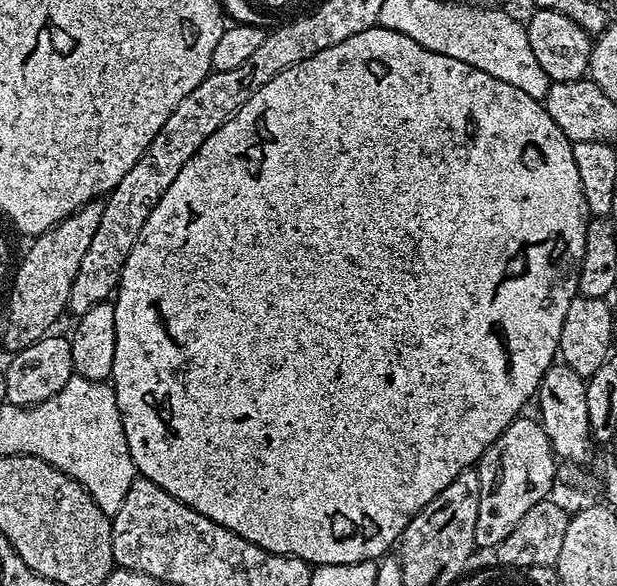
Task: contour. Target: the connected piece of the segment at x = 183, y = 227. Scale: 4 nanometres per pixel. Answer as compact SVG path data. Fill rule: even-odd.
M374 27L374 28L371 28L371 29L368 29L368 30L367 30L367 31L359 31L359 35L351 35L351 37L350 37L350 38L349 38L349 39L343 39L343 43L335 43L335 47L327 47L327 48L326 48L326 49L324 49L324 50L323 50L323 51L319 51L319 52L318 52L318 53L316 53L316 54L315 54L315 55L311 55L311 56L310 56L310 57L308 57L308 58L307 58L307 59L303 59L303 60L302 60L302 61L300 61L300 62L299 62L299 63L298 63L298 65L292 65L292 66L291 66L291 67L287 67L287 68L286 68L286 69L284 69L284 70L283 70L283 72L282 72L282 73L280 73L280 74L279 74L279 75L275 75L275 76L274 76L274 77L272 77L272 78L271 78L271 80L269 80L269 81L268 81L268 82L267 82L267 83L263 83L263 87L259 87L259 91L255 91L255 92L254 92L254 93L253 93L253 94L252 94L252 95L251 95L251 99L247 99L247 103L243 103L243 107L239 107L239 111L238 111L238 112L237 112L237 113L234 113L234 114L233 114L233 116L231 116L231 117L228 117L228 119L227 119L227 120L226 120L226 121L225 121L225 122L224 122L224 123L223 123L223 127L219 127L219 131L215 131L215 132L214 132L214 133L212 133L212 135L210 135L210 136L209 136L209 138L207 138L207 140L206 140L206 141L205 141L205 142L204 142L204 143L203 143L203 147L199 147L199 151L195 151L195 155L191 155L191 159L187 159L187 163L183 163L183 171L179 171L179 175L175 175L175 179L174 179L174 181L172 181L172 183L171 183L171 187L167 187L167 191L163 191L163 195L162 195L162 196L161 196L161 198L159 198L159 200L158 200L158 201L156 201L156 203L154 203L154 205L153 205L153 210L152 210L152 211L151 211L151 215L147 215L147 223L143 223L143 227L142 227L142 228L141 228L141 230L140 230L140 231L139 231L139 235L138 235L138 236L137 236L137 238L136 238L136 239L135 239L135 243L134 243L134 244L133 244L133 246L132 246L132 247L131 247L131 251L130 251L130 252L129 252L129 254L128 254L128 255L127 255L127 259L126 259L126 260L125 260L125 262L124 262L124 263L123 263L123 267L122 267L122 268L121 268L121 280L120 280L120 281L118 281L118 283L117 283L117 288L116 288L116 290L115 290L115 304L114 304L114 321L115 321L115 351L114 351L114 361L113 361L113 372L112 372L112 376L111 376L111 384L112 384L112 386L113 386L113 393L114 393L114 395L116 395L116 397L117 397L117 406L118 406L118 407L119 407L119 411L120 411L120 412L121 412L121 422L122 422L122 423L123 423L123 431L124 431L124 432L125 432L125 438L126 438L126 439L127 439L127 447L128 447L128 448L129 448L129 450L130 450L130 451L131 451L131 459L132 459L132 460L133 460L133 468L134 468L134 470L136 470L136 472L137 472L137 473L138 473L138 474L140 474L140 476L143 476L143 477L146 477L146 479L147 479L147 480L148 480L148 481L150 481L150 482L151 482L151 483L155 483L155 484L156 484L156 485L158 485L158 486L159 486L159 487L163 487L163 491L167 491L167 492L168 492L168 493L169 493L169 494L170 494L170 495L172 495L172 496L173 496L173 497L174 497L174 498L175 498L175 499L179 499L179 500L180 500L180 501L181 501L181 502L183 502L183 504L185 504L185 505L186 505L186 506L187 506L187 507L191 507L191 508L192 508L192 509L194 509L194 510L195 510L195 511L199 511L199 512L200 512L200 513L202 513L202 514L203 514L203 515L204 515L204 516L205 516L205 517L206 517L206 518L207 518L207 519L211 519L211 520L212 520L212 521L214 521L214 522L215 522L215 523L219 523L219 524L220 524L220 525L222 525L222 526L223 526L223 527L227 527L227 528L228 528L228 529L230 529L230 530L231 530L231 532L232 532L232 533L234 533L234 534L235 534L235 535L239 535L239 536L240 536L240 537L242 537L242 538L243 538L243 539L247 539L247 540L248 540L248 541L250 541L250 542L251 542L251 543L255 543L255 544L256 544L256 545L258 545L258 547L259 547L259 548L260 548L260 549L266 549L266 550L267 550L267 552L269 552L269 553L283 553L283 554L285 554L285 556L286 556L286 557L298 557L298 558L299 558L299 559L303 559L303 560L304 560L304 561L308 561L308 562L309 562L309 564L310 564L310 566L313 566L313 567L316 567L316 566L321 566L321 565L327 565L327 564L345 564L345 565L347 565L347 564L357 564L357 563L359 563L359 562L360 562L360 561L377 561L377 560L378 560L378 559L380 559L380 558L382 558L382 557L384 557L384 556L386 556L386 554L388 554L388 553L389 553L389 552L390 552L390 550L392 550L392 549L389 549L389 548L391 548L391 547L392 547L392 545L393 545L393 544L394 544L394 545L393 545L393 548L394 548L394 546L396 546L396 545L397 545L397 544L398 544L398 542L400 542L400 541L401 541L401 540L402 540L402 538L404 538L404 535L405 535L405 529L406 529L406 527L408 527L408 526L409 526L409 524L410 524L410 523L411 523L411 519L412 519L412 518L413 518L413 517L414 517L414 516L415 516L415 515L419 515L419 511L423 511L423 507L427 507L427 503L431 503L431 499L435 499L435 495L439 495L439 491L443 491L443 487L447 487L447 486L448 486L448 485L449 485L449 484L450 484L450 483L451 483L451 479L455 479L455 478L456 478L456 477L458 477L458 475L459 475L459 474L461 474L461 473L462 473L462 471L464 471L464 470L465 470L465 469L473 469L473 468L474 468L474 466L476 466L476 464L477 464L477 462L478 462L478 461L480 461L480 460L481 460L481 457L482 457L482 456L483 456L483 454L485 454L485 452L486 452L486 451L487 451L487 447L491 447L491 443L495 443L495 439L499 439L499 435L503 435L503 431L504 431L504 430L505 430L505 429L506 429L506 427L507 427L507 426L508 426L508 425L509 425L509 424L510 424L510 423L511 423L511 422L513 422L513 421L514 421L514 419L515 419L515 418L516 418L516 417L520 417L520 416L522 416L522 413L523 413L523 410L524 410L524 409L521 409L521 408L523 408L523 407L524 407L524 405L525 405L525 404L527 404L527 403L528 403L528 401L529 401L529 404L530 404L530 402L532 402L532 401L533 401L533 400L534 400L534 398L536 398L536 395L537 395L537 391L538 391L538 389L540 389L540 387L541 387L541 380L542 380L542 379L543 379L543 375L544 375L544 374L545 374L545 372L547 372L547 371L548 371L548 370L549 370L549 369L550 369L550 367L551 367L551 366L552 366L552 365L554 365L554 363L555 363L555 362L556 362L556 361L557 361L557 360L558 360L558 357L559 357L559 356L558 356L558 349L559 349L559 347L560 347L560 331L562 331L562 330L563 330L563 323L564 323L564 319L565 319L565 318L566 318L566 314L567 314L567 311L568 311L568 308L569 308L569 306L570 306L570 305L571 305L571 301L572 301L572 300L573 300L573 299L575 299L575 298L576 298L576 297L577 297L577 296L579 296L579 294L578 294L578 292L577 292L577 280L578 280L578 279L579 279L579 267L580 267L580 266L581 266L581 260L582 260L582 259L583 259L583 235L584 235L584 234L585 234L585 223L586 223L586 220L587 220L587 210L586 210L586 207L585 207L585 200L584 200L584 199L583 199L583 186L581 186L581 185L580 185L580 183L579 183L579 171L578 171L578 170L577 170L577 168L575 168L575 155L574 155L574 154L573 154L573 142L572 142L572 141L570 141L570 140L569 140L569 137L568 137L568 136L567 136L567 135L563 135L563 131L559 131L559 127L558 127L558 126L557 126L557 124L556 124L556 123L555 123L555 119L551 119L551 115L550 115L550 114L549 114L549 112L548 112L548 111L547 111L547 110L545 110L545 107L544 107L544 104L542 104L542 102L541 102L541 101L540 101L540 100L537 100L537 99L535 99L535 98L533 98L533 97L532 97L532 96L531 96L531 95L527 95L527 93L526 93L526 92L524 92L524 91L519 91L519 87L511 87L511 83L503 83L503 79L495 79L495 75L487 75L487 71L479 71L479 70L478 70L478 69L476 69L476 68L475 68L475 67L471 67L471 66L470 66L470 65L468 65L468 64L467 64L467 63L463 63L463 62L462 62L462 61L460 61L460 60L459 60L459 59L451 59L451 55L439 55L439 54L438 54L438 53L436 53L436 52L435 52L435 51L427 51L427 47L423 47L423 46L422 46L422 45L420 45L420 44L419 44L419 43L415 43L415 39L411 39L411 38L410 38L410 37L408 37L408 36L407 36L407 35L403 35L403 34L402 34L402 33L400 33L400 32L399 32L399 31L391 31L391 30L390 30L390 29L382 29L382 28L380 28L380 27Z

